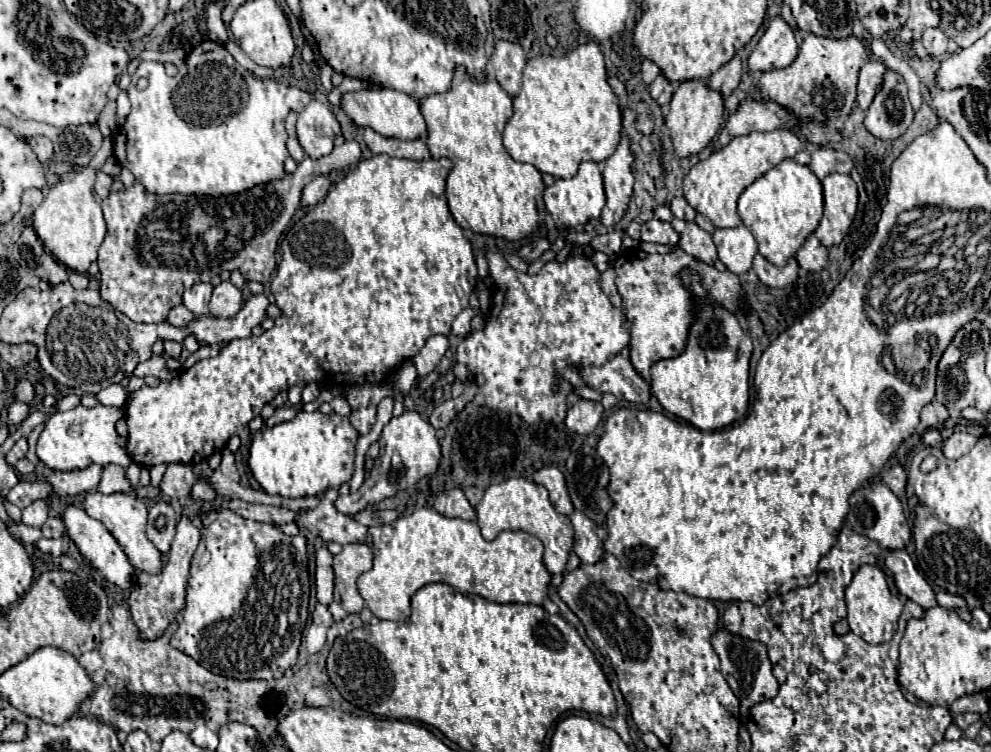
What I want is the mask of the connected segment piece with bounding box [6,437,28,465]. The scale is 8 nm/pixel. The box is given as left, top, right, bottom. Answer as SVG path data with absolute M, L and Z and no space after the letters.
M25 437L18 439L15 445L8 451L8 455L6 455L6 461L10 463L10 465L14 465L14 461L18 461L18 459L22 459L25 457L28 451L28 442Z

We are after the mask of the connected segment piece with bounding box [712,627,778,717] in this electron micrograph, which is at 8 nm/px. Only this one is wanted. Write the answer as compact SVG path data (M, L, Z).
M718 627L718 631L712 635L712 647L716 655L720 657L722 673L732 687L734 695L740 699L740 713L742 717L748 717L750 707L764 701L764 699L774 699L778 693L778 681L772 675L772 663L766 653L766 645L762 641L752 641L740 635L734 635L726 631L724 627Z

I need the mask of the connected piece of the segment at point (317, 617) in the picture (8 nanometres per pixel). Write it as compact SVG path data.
M320 603L316 605L316 609L314 609L314 613L312 613L312 621L314 621L316 625L324 625L324 627L330 627L330 625L334 623L328 607L324 607L324 605L320 605Z

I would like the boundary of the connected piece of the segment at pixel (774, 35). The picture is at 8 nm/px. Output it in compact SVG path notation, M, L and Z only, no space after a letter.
M782 17L770 19L770 27L758 41L756 49L748 57L748 67L754 73L788 67L798 55L798 43L794 31Z

